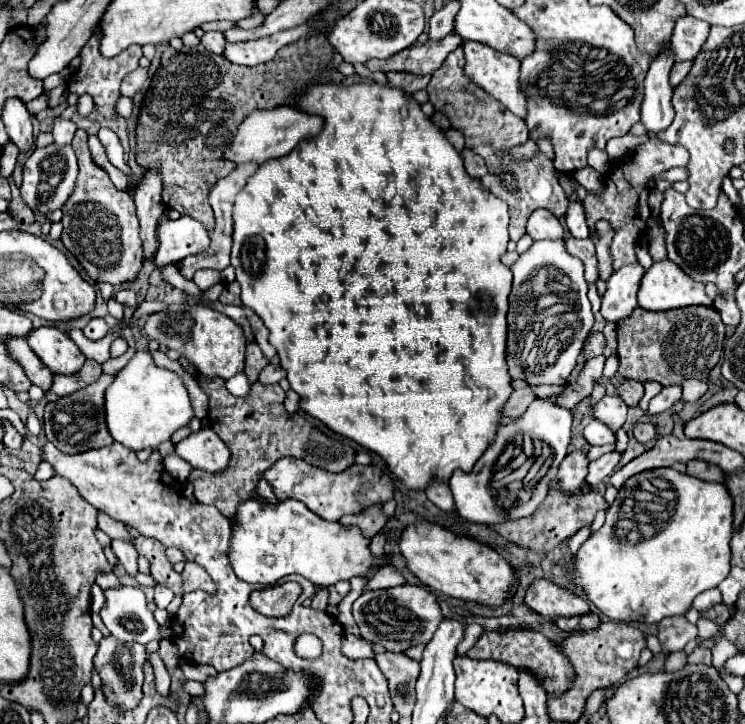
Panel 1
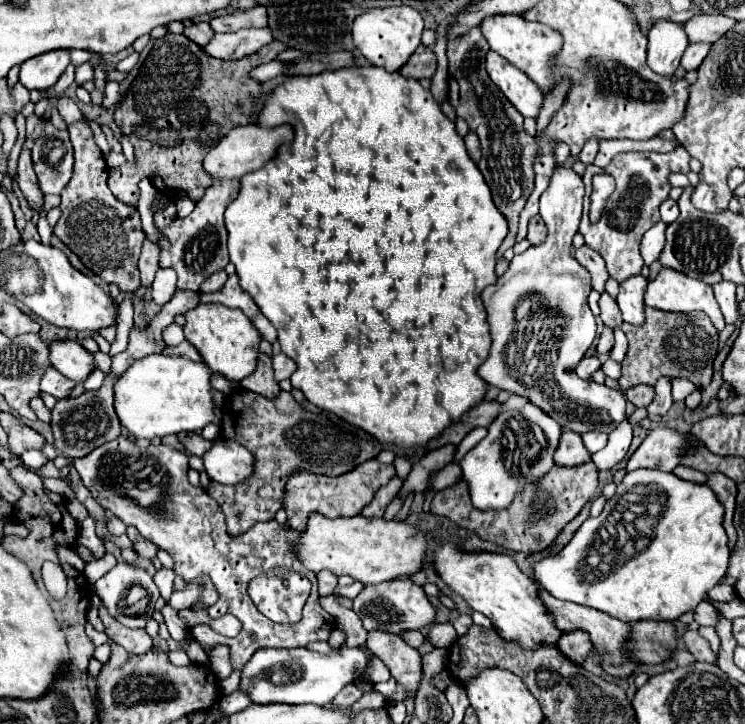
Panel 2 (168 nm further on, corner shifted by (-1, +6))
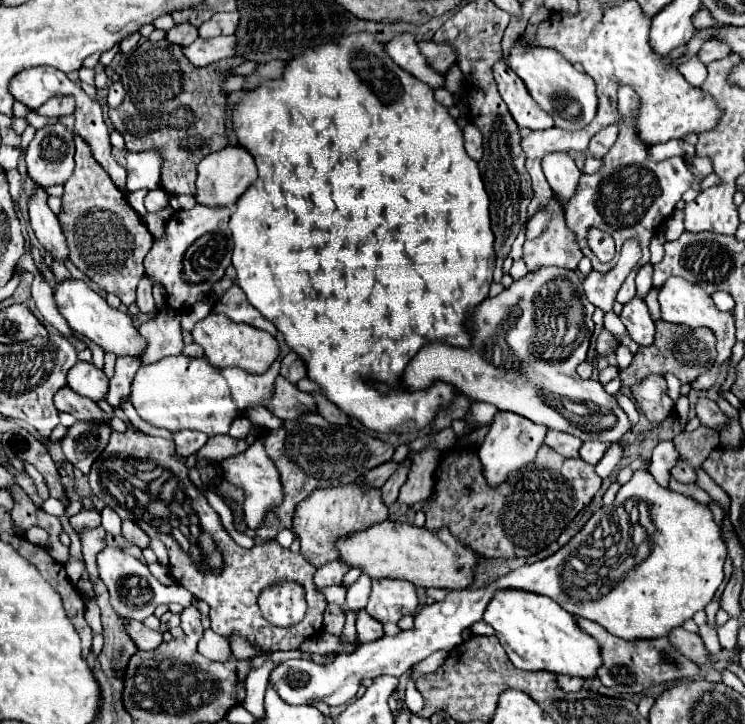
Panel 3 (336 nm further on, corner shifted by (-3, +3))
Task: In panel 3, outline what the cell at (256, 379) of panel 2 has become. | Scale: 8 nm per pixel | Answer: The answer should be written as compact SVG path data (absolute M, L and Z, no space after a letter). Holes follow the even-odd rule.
M281 375L275 379L275 389L273 395L265 401L265 407L279 419L295 419L303 411L315 411L315 401L307 395L301 393L295 385L291 385L287 379Z

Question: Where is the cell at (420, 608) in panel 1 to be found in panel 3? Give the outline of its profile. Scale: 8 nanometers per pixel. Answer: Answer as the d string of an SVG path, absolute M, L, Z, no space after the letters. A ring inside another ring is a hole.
M401 579L373 581L365 611L379 623L399 623L405 615L415 615L419 611L415 585Z

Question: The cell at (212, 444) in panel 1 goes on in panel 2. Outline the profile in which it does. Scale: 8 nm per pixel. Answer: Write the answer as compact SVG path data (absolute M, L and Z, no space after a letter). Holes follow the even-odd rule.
M219 440L203 456L205 470L219 484L241 484L253 476L255 456L235 440Z

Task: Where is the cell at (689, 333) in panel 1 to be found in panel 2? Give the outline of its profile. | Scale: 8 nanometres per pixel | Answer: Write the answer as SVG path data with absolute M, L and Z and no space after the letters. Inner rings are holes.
M645 308L647 322L639 328L623 324L623 332L629 340L629 350L623 360L623 374L619 378L619 388L627 390L639 384L653 386L661 376L687 378L695 386L705 388L711 382L713 360L717 356L717 338L715 326L709 316L703 312L691 314L675 314L675 312L659 312L655 308Z

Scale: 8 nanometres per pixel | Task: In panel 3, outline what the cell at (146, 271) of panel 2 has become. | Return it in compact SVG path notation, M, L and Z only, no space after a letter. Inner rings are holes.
M143 275L139 287L137 287L137 305L141 309L141 313L149 313L149 311L157 311L155 301L153 301L153 293L151 293L151 279L147 275Z

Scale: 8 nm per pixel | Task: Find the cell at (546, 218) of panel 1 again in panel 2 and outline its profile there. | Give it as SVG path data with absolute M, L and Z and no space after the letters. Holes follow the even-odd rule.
M537 214L529 220L529 232L527 232L527 240L531 242L531 246L543 244L547 238L547 226L543 222L543 218Z

